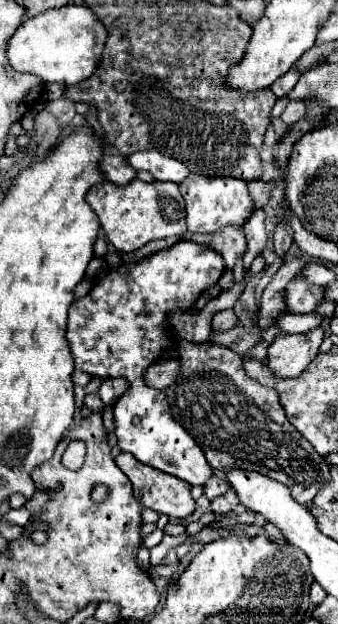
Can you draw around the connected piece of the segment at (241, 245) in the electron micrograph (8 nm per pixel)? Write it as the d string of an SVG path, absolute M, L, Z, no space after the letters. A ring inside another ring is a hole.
M222 229L220 233L210 233L210 235L198 235L198 233L186 231L182 239L208 245L210 249L214 249L224 259L224 265L228 271L246 253L246 237L242 229Z

